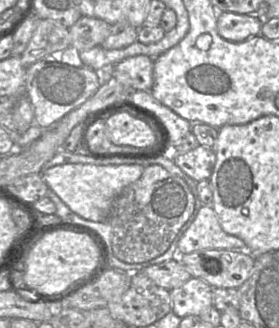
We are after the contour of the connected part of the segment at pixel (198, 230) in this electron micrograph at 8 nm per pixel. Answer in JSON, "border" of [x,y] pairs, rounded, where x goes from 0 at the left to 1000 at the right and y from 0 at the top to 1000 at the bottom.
{"border":[[[731,625],[710,643],[695,674],[638,732],[634,777],[724,759],[882,762],[867,729],[796,698],[763,628]]]}

